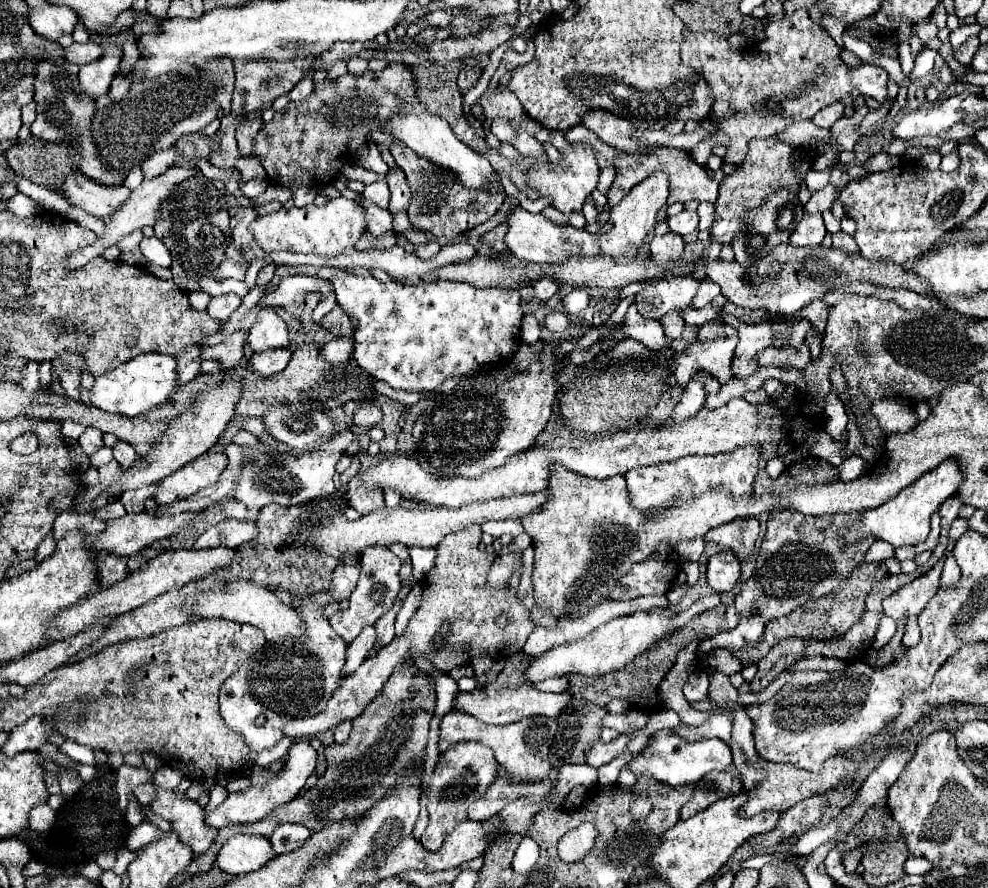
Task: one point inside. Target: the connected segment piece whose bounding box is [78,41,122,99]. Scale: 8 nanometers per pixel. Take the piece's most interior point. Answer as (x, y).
(95, 78)

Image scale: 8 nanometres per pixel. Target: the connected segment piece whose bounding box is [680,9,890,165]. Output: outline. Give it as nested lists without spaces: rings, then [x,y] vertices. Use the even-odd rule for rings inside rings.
[[[804,9],[786,15],[782,21],[768,23],[764,33],[764,41],[748,49],[734,49],[728,45],[728,39],[718,33],[684,31],[680,47],[682,63],[704,73],[714,95],[712,111],[716,115],[730,115],[720,123],[720,129],[730,137],[724,157],[726,163],[740,165],[748,153],[750,139],[774,137],[798,119],[812,119],[822,107],[832,105],[852,89],[876,99],[882,105],[880,111],[886,113],[890,109],[886,89],[888,73],[876,65],[848,69],[840,58],[841,49]],[[816,65],[826,67],[826,71],[814,75]]]

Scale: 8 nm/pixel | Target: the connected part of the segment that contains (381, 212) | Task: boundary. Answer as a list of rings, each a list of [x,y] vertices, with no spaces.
[[[364,197],[360,199],[360,205],[366,213],[366,225],[368,225],[370,233],[382,235],[382,233],[392,231],[392,215],[386,209],[378,209],[378,205],[366,201]]]

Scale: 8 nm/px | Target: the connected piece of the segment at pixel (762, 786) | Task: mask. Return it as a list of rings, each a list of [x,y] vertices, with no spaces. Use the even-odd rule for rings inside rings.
[[[712,673],[710,675],[710,701],[724,713],[730,713],[734,717],[734,745],[732,745],[732,755],[734,755],[734,765],[740,773],[740,779],[744,783],[744,793],[748,795],[746,803],[740,807],[740,817],[752,817],[762,811],[774,811],[774,813],[784,813],[786,809],[794,807],[802,799],[808,799],[818,793],[826,793],[826,789],[842,785],[842,779],[848,775],[850,761],[842,757],[832,757],[824,763],[824,769],[820,773],[810,773],[804,769],[790,769],[790,765],[774,765],[770,761],[764,761],[758,751],[754,749],[754,739],[752,739],[752,721],[746,717],[740,705],[724,705],[724,701],[736,699],[738,691],[732,687],[730,679],[724,673]]]

